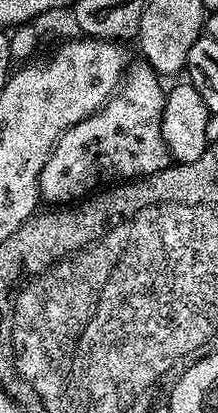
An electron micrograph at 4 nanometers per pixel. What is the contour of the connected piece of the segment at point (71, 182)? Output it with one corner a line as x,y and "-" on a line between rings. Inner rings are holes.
137,60
131,61
128,69
123,77
120,89
115,93
114,97
110,99
106,105
98,109
93,116
80,120
80,124
70,126
60,137
58,143
52,148
52,152
48,156
48,160
44,164
44,168
40,172
40,180
38,181
38,193
41,201
46,204
74,204
79,200
85,199
91,192
99,189
98,182
102,182
105,178
114,178
110,180
137,180
139,178
147,178
150,174
160,172
166,166
171,165
172,159
170,157
170,150
164,144
164,136
162,135
162,109
166,103
166,90
162,86
163,79
150,67
146,61

